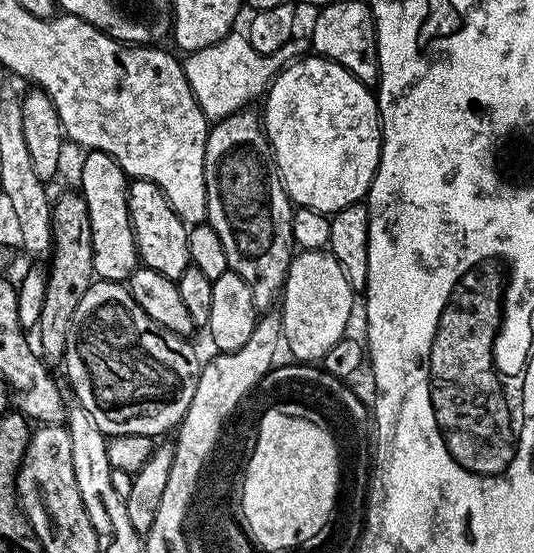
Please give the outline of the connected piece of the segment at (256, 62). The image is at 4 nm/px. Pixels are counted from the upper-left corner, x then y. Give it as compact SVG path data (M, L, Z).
M230 33L224 35L215 45L207 45L198 51L190 51L184 56L185 76L193 90L195 101L205 118L210 121L226 119L237 111L244 111L253 98L264 96L269 84L279 71L290 63L302 58L307 51L307 43L294 37L270 55L260 55L251 49L248 34Z

